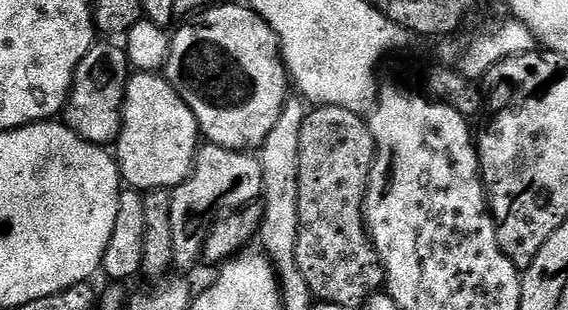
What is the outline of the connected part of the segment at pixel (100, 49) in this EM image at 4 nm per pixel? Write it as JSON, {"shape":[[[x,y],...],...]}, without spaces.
{"shape":[[[97,42],[78,62],[72,75],[72,89],[62,113],[63,123],[86,142],[101,146],[115,145],[124,121],[124,95],[130,75],[127,51],[116,42]]]}

